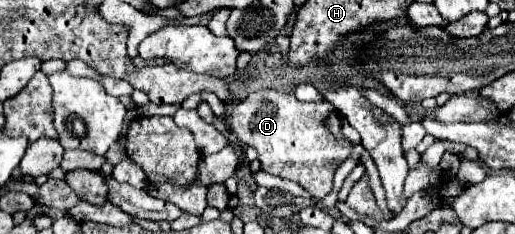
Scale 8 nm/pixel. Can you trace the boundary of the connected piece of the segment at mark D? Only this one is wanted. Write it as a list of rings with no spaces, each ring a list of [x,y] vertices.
[[[264,88],[258,92],[248,94],[244,100],[234,104],[232,114],[228,116],[228,128],[238,136],[238,140],[246,146],[256,148],[258,160],[262,164],[262,170],[286,180],[292,180],[300,184],[310,196],[324,198],[334,190],[334,172],[336,168],[352,154],[354,146],[348,138],[342,134],[342,116],[330,102],[300,102],[294,98],[294,94],[284,90],[272,90]]]

